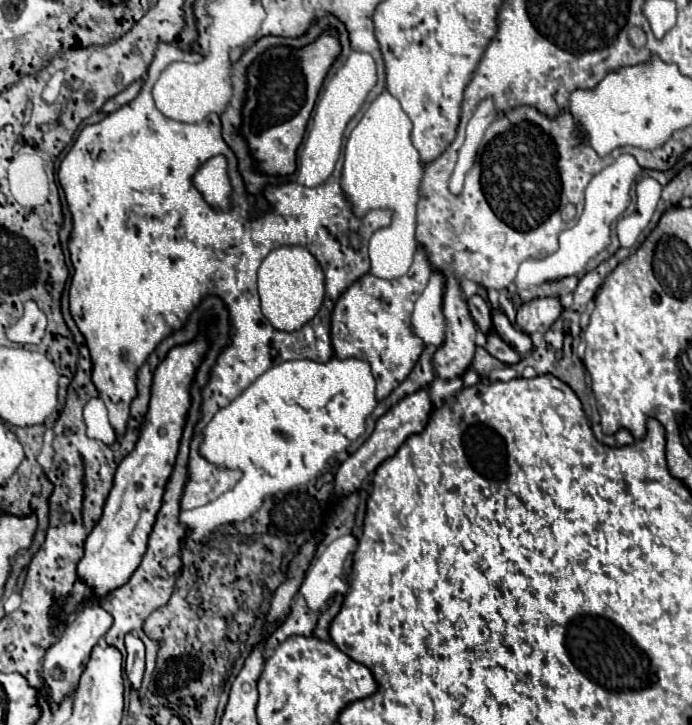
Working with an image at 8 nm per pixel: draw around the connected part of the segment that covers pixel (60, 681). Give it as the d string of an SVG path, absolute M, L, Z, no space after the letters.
M94 600L94 602L88 602L90 606L82 606L80 612L78 612L78 618L74 624L70 624L66 628L66 632L62 634L60 642L56 642L54 646L48 648L46 656L44 656L44 662L42 662L42 668L40 668L40 678L42 682L50 688L52 692L52 698L54 702L62 702L66 696L70 696L70 692L78 686L78 680L80 680L80 674L84 672L86 664L88 664L88 658L90 658L90 652L92 648L98 644L98 640L110 630L112 626L112 616L100 608L100 604Z

